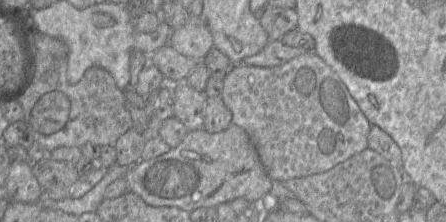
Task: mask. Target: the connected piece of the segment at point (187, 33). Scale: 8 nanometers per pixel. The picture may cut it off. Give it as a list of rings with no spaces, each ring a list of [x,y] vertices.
[[[191,16],[185,26],[172,30],[168,44],[178,53],[195,61],[202,61],[214,47],[212,34],[203,16]]]

